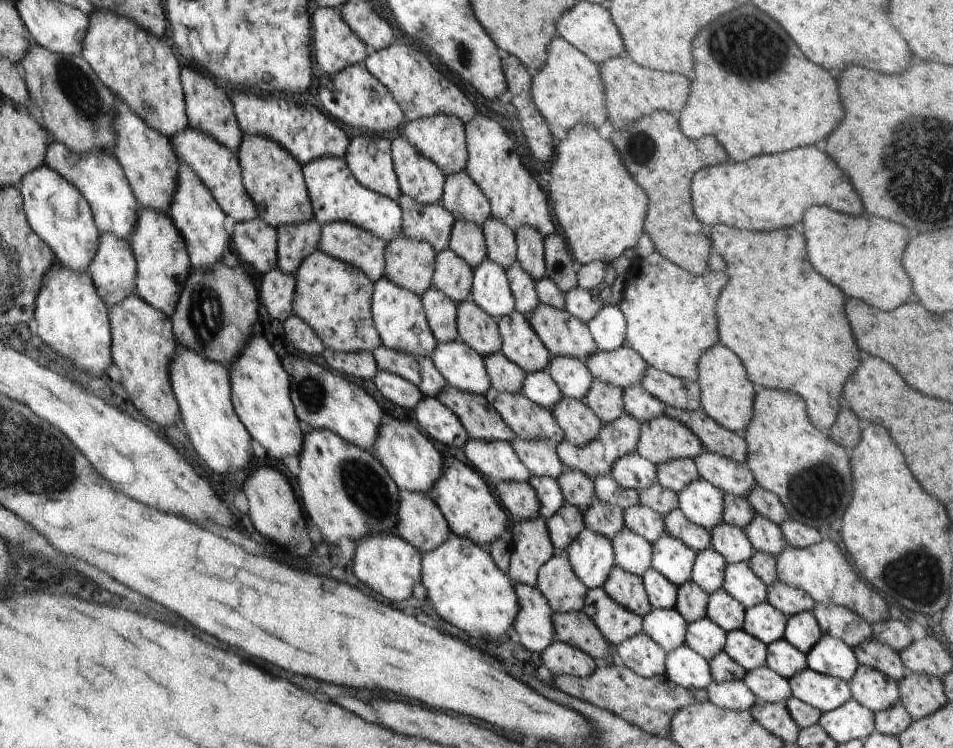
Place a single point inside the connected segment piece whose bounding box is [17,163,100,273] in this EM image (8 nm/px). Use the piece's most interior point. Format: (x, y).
(58, 212)

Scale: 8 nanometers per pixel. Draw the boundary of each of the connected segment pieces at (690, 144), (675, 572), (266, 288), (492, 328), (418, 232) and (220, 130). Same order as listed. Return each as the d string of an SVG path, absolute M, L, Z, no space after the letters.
M654 111L623 129L616 129L610 140L620 152L630 176L648 192L650 206L643 230L654 241L655 250L693 275L704 274L709 270L712 242L706 228L696 218L691 181L700 169L728 162L722 144L710 135L695 141L688 138L680 130L677 116L666 111Z
M664 533L653 545L651 567L677 588L691 579L697 552L670 533Z
M276 267L262 277L259 300L267 308L272 318L284 322L293 314L295 275L283 273Z
M468 299L457 304L458 339L485 356L500 351L502 339L497 321L474 301Z
M401 193L398 204L402 211L404 235L431 244L436 252L449 247L455 216L441 202L420 204Z
M190 67L181 69L181 83L185 92L188 126L200 132L208 133L211 137L220 141L220 144L227 146L232 152L236 153L244 132L236 120L231 98L226 95L226 92L220 86L214 86L214 82L210 78L202 76L200 72L196 72Z

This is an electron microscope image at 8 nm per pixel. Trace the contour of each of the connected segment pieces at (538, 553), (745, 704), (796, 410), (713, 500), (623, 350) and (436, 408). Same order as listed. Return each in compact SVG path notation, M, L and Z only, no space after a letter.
M538 515L530 520L516 520L509 530L511 559L508 576L512 583L537 586L539 568L554 556L546 520Z
M712 680L705 691L708 701L721 709L745 711L758 702L743 680L729 680L721 683Z
M762 386L754 388L756 404L753 404L754 414L744 436L748 443L744 464L752 471L758 485L773 492L781 500L791 519L816 530L830 528L832 522L842 518L852 500L852 472L845 448L810 424L806 404L794 392L766 390Z
M699 477L677 494L679 509L688 520L710 532L717 524L723 522L723 493L723 490L708 479Z
M625 344L616 350L593 352L584 363L594 379L622 390L640 383L648 365L631 346Z
M423 396L414 410L417 421L428 432L430 438L455 446L464 446L469 439L458 417L448 410L437 397Z

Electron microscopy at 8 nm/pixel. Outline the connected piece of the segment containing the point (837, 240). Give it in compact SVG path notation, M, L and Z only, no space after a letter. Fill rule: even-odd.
M810 208L804 214L804 236L812 266L848 296L860 298L880 310L894 310L912 296L912 280L902 266L908 230L882 218L844 216L830 208Z

